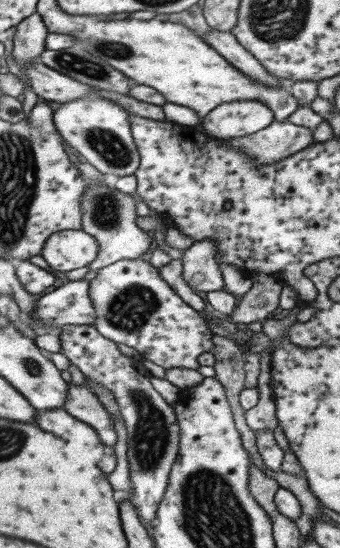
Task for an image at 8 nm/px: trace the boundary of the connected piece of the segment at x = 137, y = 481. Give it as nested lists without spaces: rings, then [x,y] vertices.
[[[67,325],[58,329],[60,344],[59,352],[64,355],[71,365],[81,371],[85,379],[103,385],[113,395],[119,409],[119,414],[126,429],[126,460],[129,469],[129,483],[131,483],[131,496],[127,501],[136,510],[141,523],[154,525],[157,505],[165,493],[168,475],[179,447],[179,428],[173,407],[153,390],[149,375],[142,366],[138,357],[128,357],[117,349],[116,343],[103,337],[94,327],[89,325]]]

